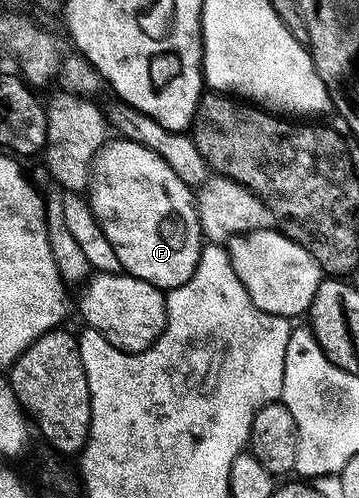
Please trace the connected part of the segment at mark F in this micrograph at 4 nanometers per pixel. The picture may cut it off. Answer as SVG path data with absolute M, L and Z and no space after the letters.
M107 139L93 160L88 203L100 222L100 230L104 230L108 242L112 242L112 250L116 250L116 258L120 258L122 263L122 272L152 283L158 289L184 286L184 282L188 282L196 270L204 247L204 237L195 199L192 188L176 176L176 171L163 157L132 140Z

